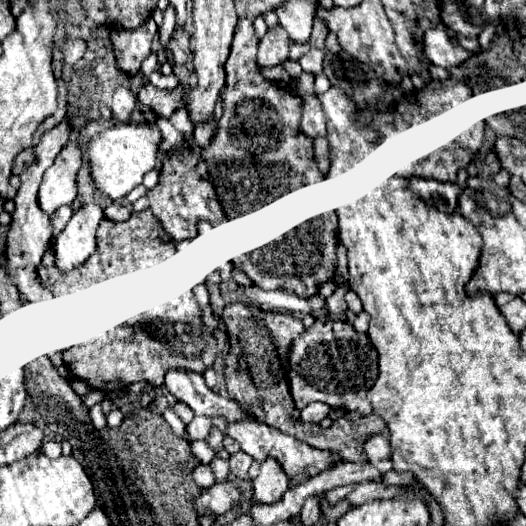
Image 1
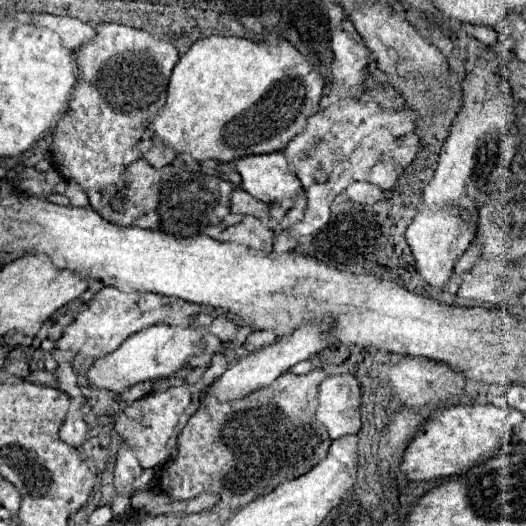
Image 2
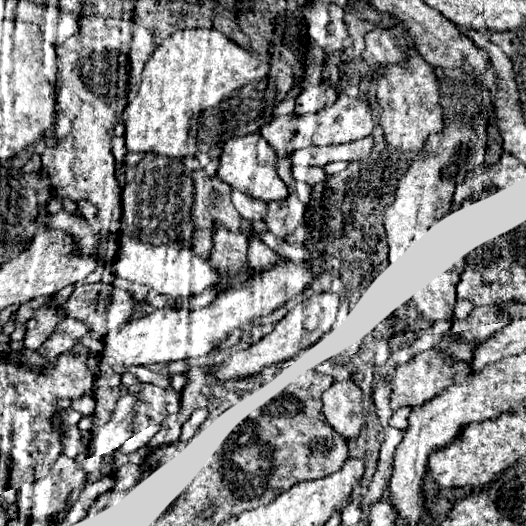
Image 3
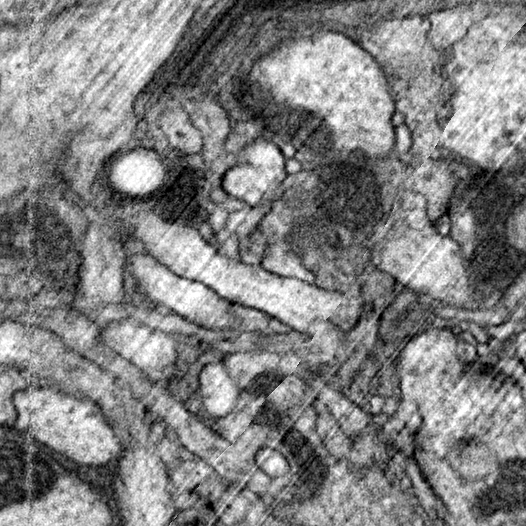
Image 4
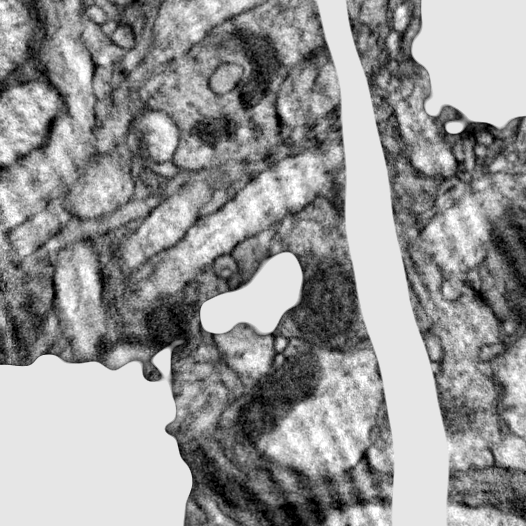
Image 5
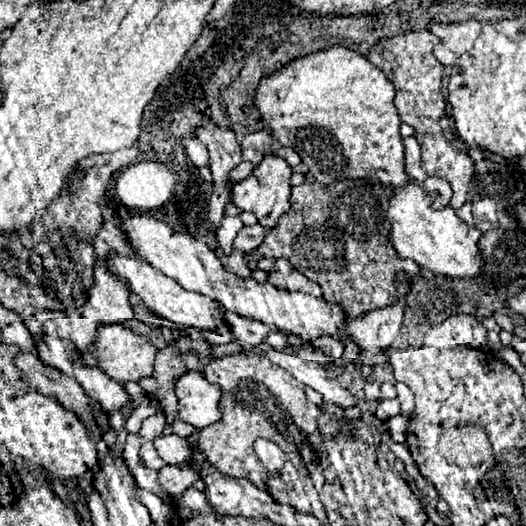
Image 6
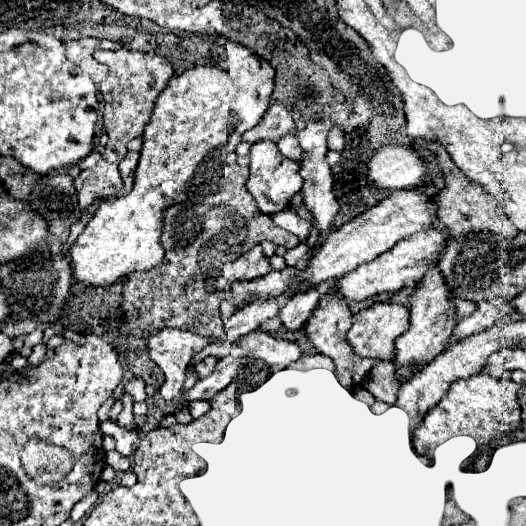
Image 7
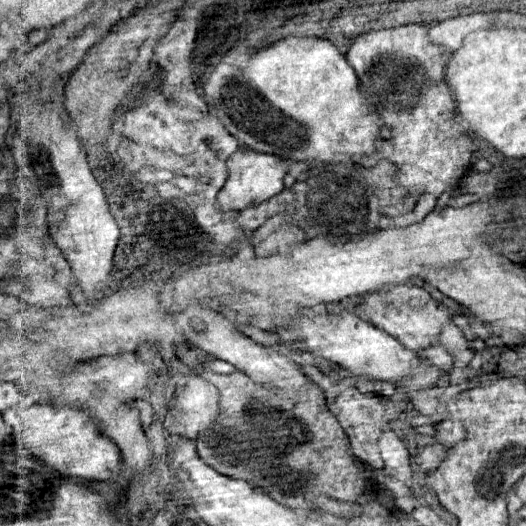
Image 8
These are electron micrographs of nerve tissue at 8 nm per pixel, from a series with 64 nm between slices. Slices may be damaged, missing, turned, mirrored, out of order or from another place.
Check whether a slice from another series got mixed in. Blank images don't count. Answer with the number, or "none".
1

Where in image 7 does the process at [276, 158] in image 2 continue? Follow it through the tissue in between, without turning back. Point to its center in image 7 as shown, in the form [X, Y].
[274, 181]

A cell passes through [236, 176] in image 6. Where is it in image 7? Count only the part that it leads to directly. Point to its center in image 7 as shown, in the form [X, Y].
[289, 145]

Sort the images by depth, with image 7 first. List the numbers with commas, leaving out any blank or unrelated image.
7, 6, 4, 5, 3, 8, 2

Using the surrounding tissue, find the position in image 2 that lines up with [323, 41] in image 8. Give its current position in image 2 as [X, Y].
[202, 41]

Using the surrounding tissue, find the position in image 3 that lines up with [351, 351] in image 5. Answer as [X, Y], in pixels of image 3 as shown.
[146, 153]

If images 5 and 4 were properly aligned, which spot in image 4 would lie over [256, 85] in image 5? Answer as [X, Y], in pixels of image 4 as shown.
[300, 450]

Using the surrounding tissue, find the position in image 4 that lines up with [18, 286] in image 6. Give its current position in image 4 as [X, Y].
[10, 273]

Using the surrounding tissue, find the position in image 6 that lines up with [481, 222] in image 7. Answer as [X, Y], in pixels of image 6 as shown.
[58, 239]

